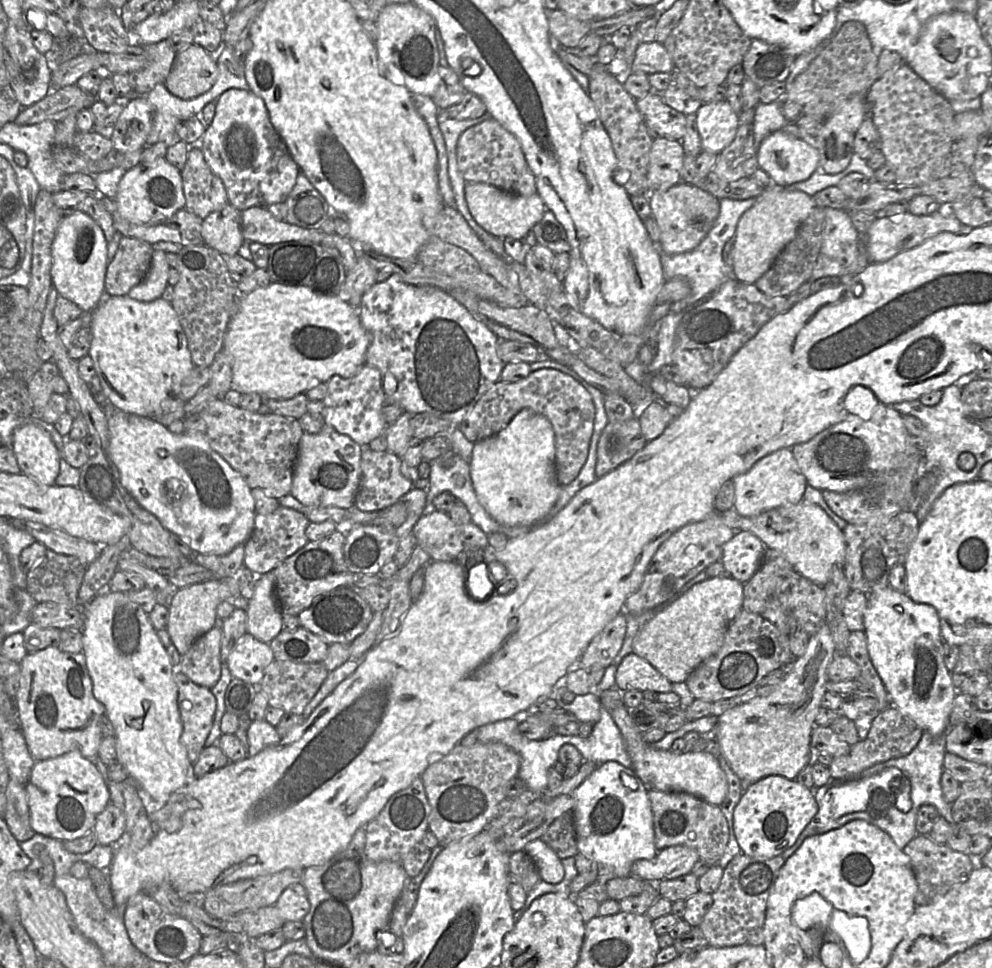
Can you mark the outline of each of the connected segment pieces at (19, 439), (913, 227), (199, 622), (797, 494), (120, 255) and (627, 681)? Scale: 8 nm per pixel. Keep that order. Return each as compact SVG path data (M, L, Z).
M25 424L15 430L11 447L23 474L44 485L55 485L61 455L45 430Z
M942 208L931 215L916 216L909 211L891 217L877 217L863 235L866 244L869 261L871 263L885 262L900 252L912 249L928 238L942 232L953 234L966 234L972 227L962 224L954 215L950 208Z
M243 565L232 576L223 579L210 579L176 590L168 607L169 619L166 629L180 656L189 650L198 637L217 626L216 609L218 605L223 601L228 601L233 605L233 600L240 596L240 589L253 579L253 574Z
M781 448L759 459L748 471L732 478L735 489L733 509L741 516L762 512L804 499L807 480L795 460L791 448Z
M123 236L105 276L105 291L111 296L128 295L146 277L154 247L141 239Z
M634 653L625 656L617 666L615 680L620 691L672 691L672 683L648 661Z

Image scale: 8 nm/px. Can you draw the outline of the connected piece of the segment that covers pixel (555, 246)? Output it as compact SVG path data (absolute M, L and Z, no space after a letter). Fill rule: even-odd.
M545 209L541 220L532 229L537 243L549 248L555 254L568 253L571 246L566 231L555 215Z

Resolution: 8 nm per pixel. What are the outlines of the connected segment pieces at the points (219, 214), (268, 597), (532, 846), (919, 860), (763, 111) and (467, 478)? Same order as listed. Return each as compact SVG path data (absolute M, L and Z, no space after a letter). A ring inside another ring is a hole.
M228 203L202 221L204 245L221 255L238 254L244 242L241 229L241 211Z
M268 572L258 576L255 591L246 612L246 632L269 644L282 628L283 614L275 594L275 576Z
M541 838L529 842L523 851L534 862L542 881L557 884L563 880L561 859Z
M917 834L902 850L910 858L915 874L917 882L916 906L936 901L956 884L966 879L974 870L969 854L955 851L946 844L937 844L928 835Z
M783 95L775 102L758 103L755 107L754 144L757 149L768 135L781 130L783 126L789 123L782 115L782 106L786 100L785 95Z
M453 427L448 433L449 441L452 451L444 453L443 455L428 461L430 466L429 485L426 491L426 504L424 507L424 514L430 513L435 510L433 506L433 499L444 491L452 493L455 498L461 501L467 508L471 521L476 524L487 535L495 532L503 533L510 538L519 538L526 535L531 527L529 526L515 526L507 527L496 522L484 509L478 501L475 490L473 488L472 479L470 475L470 461L474 444L468 441L459 427Z

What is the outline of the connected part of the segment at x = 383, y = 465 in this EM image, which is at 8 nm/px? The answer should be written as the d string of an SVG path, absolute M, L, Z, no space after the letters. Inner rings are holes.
M369 444L360 448L361 477L354 506L374 512L393 505L412 488L412 482L400 471L400 457L389 451L374 451Z

